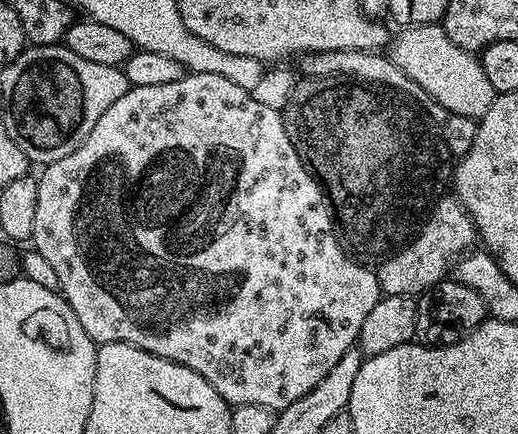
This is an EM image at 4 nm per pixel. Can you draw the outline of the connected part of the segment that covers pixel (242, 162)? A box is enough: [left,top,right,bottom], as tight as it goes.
[31,72,383,412]

